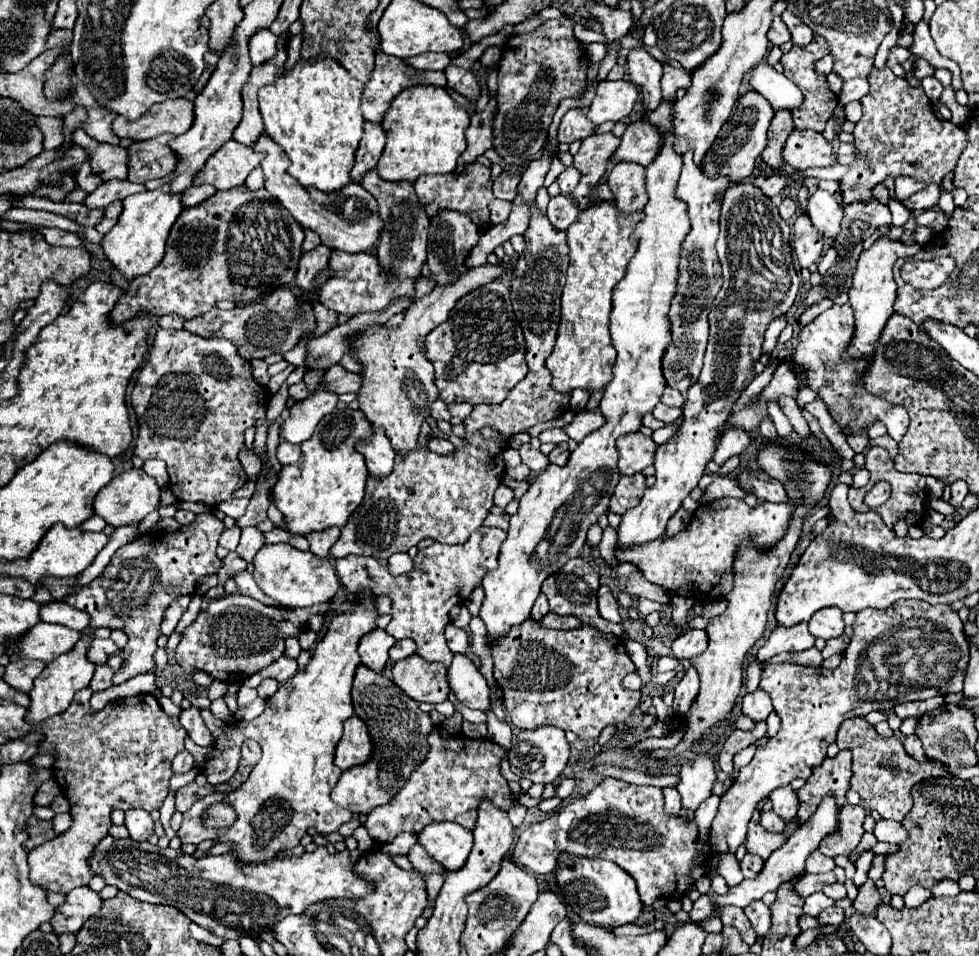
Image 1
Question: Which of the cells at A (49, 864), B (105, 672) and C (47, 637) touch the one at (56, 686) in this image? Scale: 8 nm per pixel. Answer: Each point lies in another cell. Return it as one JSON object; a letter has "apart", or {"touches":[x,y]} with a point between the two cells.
{"A":{"touches":[54,715]},"B":{"touches":[92,675]},"C":{"touches":[67,652]}}

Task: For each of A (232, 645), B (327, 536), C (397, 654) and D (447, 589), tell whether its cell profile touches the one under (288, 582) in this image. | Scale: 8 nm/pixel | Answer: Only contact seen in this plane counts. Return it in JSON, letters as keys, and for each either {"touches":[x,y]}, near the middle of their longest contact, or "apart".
{"A":{"touches":[300,607]},"B":{"touches":[318,556]},"C":"apart","D":{"touches":[336,572]}}

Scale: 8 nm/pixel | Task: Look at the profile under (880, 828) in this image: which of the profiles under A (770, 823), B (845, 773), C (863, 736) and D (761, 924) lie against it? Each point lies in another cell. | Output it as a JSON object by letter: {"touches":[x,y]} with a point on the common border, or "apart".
{"A":"apart","B":"apart","C":{"touches":[891,820]},"D":"apart"}

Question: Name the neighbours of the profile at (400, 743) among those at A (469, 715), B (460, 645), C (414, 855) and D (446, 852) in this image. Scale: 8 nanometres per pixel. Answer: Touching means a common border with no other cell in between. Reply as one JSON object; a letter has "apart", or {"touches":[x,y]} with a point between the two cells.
{"A":"apart","B":"apart","C":"apart","D":"apart"}

